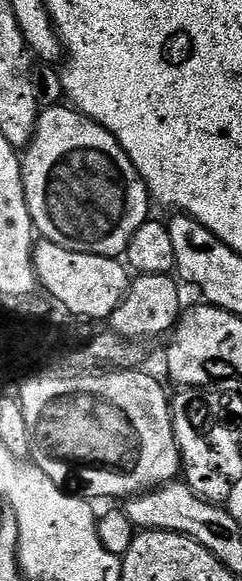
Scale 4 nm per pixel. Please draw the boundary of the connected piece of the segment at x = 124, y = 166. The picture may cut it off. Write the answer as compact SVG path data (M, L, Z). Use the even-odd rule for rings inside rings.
M73 106L50 107L38 116L38 124L30 146L21 156L22 180L26 204L34 222L35 232L64 249L93 255L125 256L129 242L147 220L151 218L152 200L146 182L132 165L128 153L100 124L87 119Z

